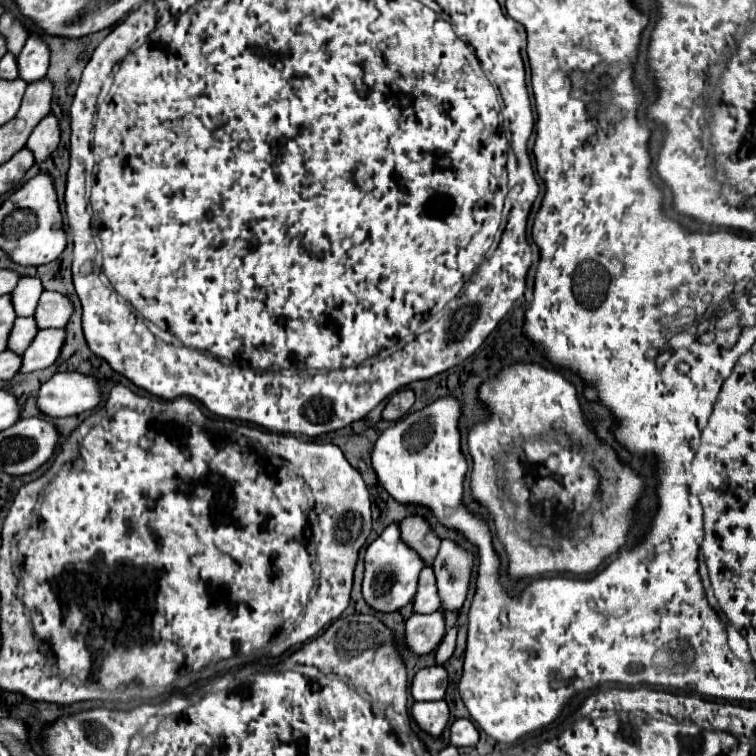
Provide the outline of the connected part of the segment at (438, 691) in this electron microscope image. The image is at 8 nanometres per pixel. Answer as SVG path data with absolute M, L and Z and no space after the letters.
M441 666L423 668L413 676L411 696L417 702L441 700L445 696L445 690L447 690L447 672Z

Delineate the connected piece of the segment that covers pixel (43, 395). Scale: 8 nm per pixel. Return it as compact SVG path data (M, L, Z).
M57 372L41 386L37 408L49 418L61 418L93 410L99 400L97 380L81 376L81 372Z

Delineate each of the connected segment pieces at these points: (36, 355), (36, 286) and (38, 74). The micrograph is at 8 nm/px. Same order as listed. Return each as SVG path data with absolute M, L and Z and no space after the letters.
M61 328L39 330L29 348L23 352L23 362L19 372L35 372L51 366L57 360L63 342L65 342L65 330Z
M19 278L17 286L11 290L11 304L17 316L33 316L33 308L41 296L41 280L37 278Z
M39 34L29 36L27 44L23 46L21 54L17 56L17 68L19 68L19 78L25 80L27 84L37 82L45 78L49 66L49 48L41 40Z

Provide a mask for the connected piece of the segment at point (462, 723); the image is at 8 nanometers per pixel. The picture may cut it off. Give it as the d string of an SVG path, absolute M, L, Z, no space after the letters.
M457 718L449 728L449 738L453 746L475 746L479 742L479 732L467 718Z

